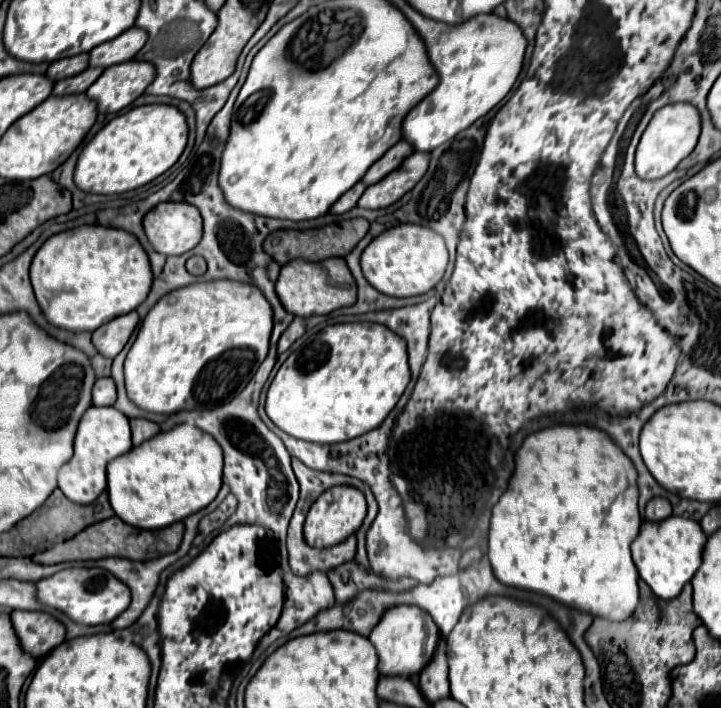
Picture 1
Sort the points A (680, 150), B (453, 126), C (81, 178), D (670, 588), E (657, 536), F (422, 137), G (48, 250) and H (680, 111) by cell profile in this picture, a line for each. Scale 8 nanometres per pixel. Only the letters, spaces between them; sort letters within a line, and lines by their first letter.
A H
B F
C
D E
G

